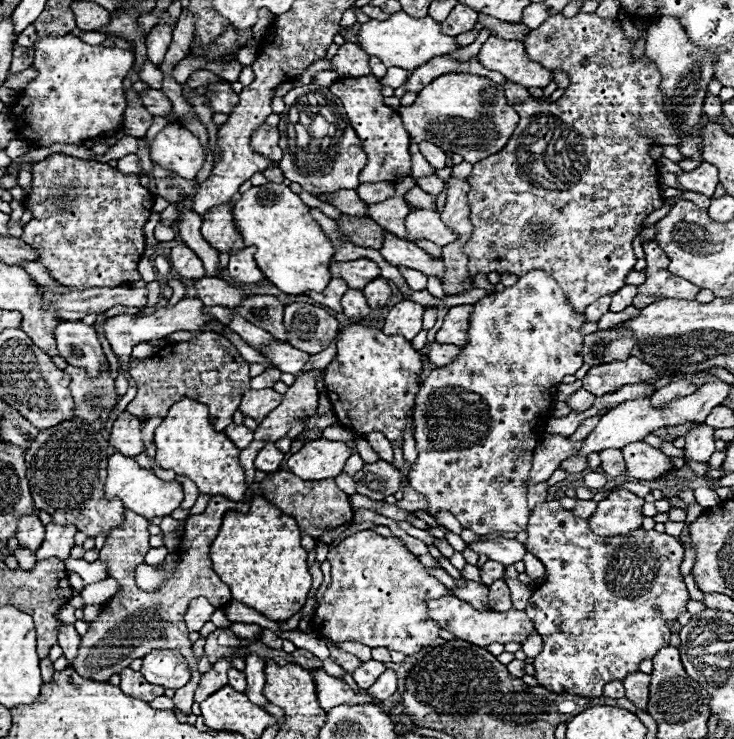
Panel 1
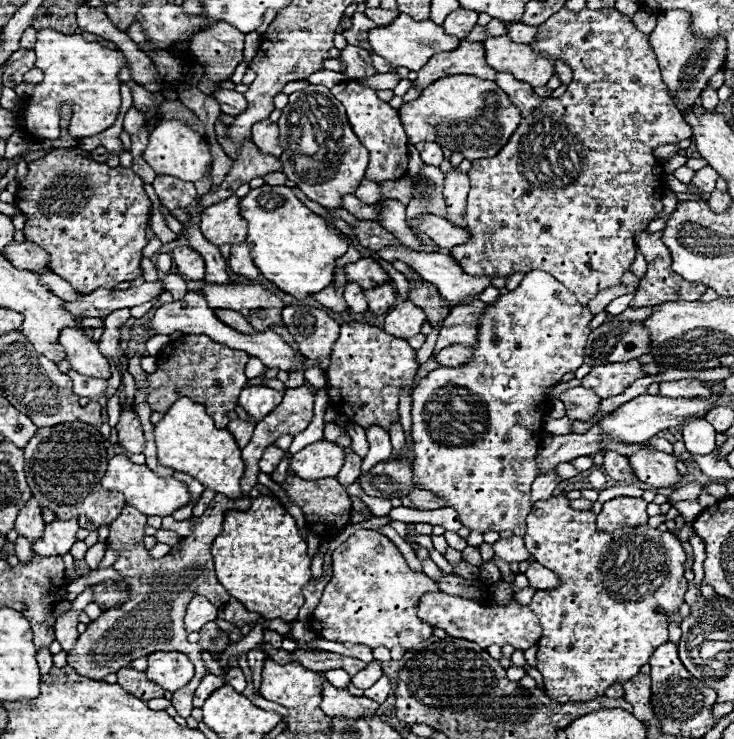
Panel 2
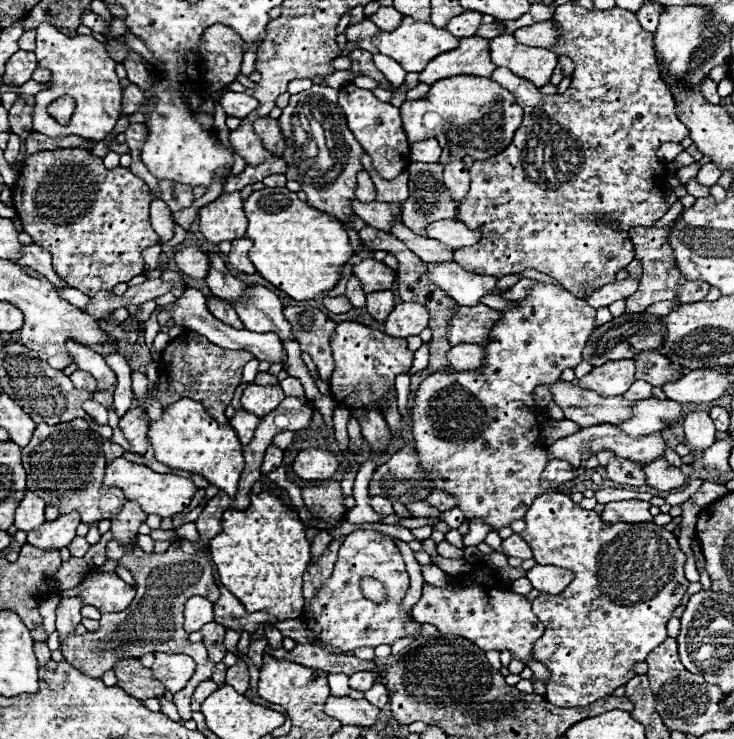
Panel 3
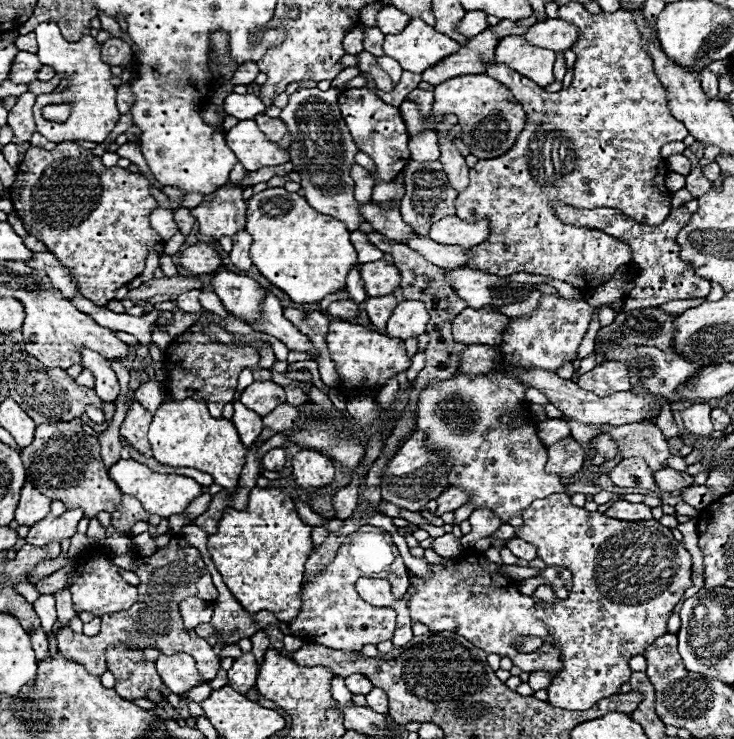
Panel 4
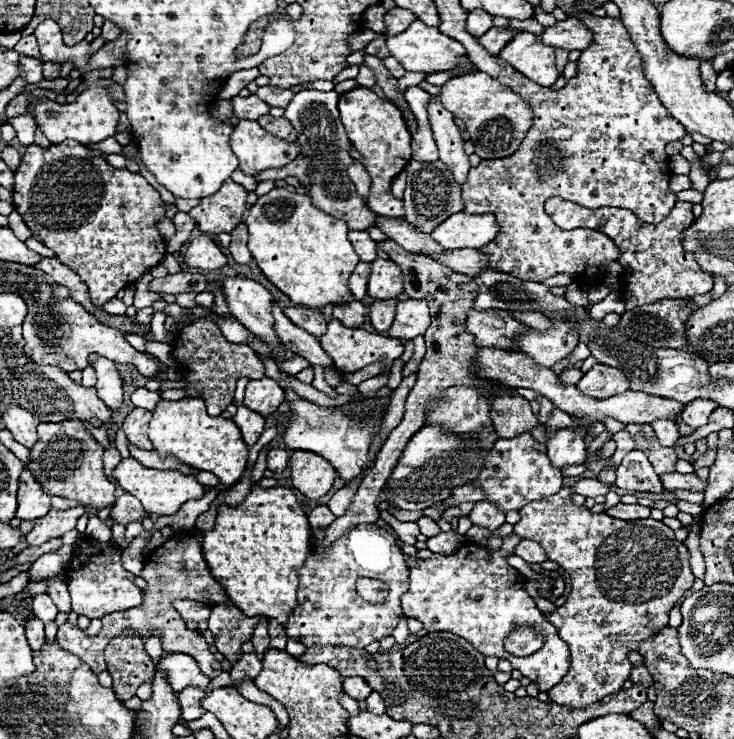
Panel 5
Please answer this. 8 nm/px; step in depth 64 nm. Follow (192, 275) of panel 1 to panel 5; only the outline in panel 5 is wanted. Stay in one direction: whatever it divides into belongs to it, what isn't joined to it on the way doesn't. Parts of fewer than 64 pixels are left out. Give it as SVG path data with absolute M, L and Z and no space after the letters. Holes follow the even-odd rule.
M200 236L192 240L184 254L184 264L188 268L198 268L198 270L216 270L226 266L226 262L228 258L208 236Z

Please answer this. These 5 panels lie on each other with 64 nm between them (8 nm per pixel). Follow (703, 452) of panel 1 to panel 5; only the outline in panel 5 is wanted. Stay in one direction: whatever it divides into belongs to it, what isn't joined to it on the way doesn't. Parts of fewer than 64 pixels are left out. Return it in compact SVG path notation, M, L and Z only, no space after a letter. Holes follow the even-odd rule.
M704 398L692 400L692 404L686 404L686 408L684 408L684 412L682 412L682 420L684 420L690 428L698 430L700 426L706 426L706 424L708 424L708 416L712 414L712 410L714 410L716 406L718 406L718 404L712 402L712 400L704 400Z

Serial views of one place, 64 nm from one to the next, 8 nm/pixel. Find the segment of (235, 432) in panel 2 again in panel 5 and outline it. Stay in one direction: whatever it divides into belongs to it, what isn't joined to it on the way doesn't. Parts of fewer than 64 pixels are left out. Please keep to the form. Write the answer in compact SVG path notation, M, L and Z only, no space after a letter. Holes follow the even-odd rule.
M238 404L236 410L238 410L238 412L236 412L236 416L234 416L232 420L234 420L236 426L240 428L244 442L246 442L248 446L252 446L252 444L260 438L262 430L264 430L266 418L260 416L260 414L256 414L256 412L252 412L252 410L248 410L248 408L244 408L244 404Z

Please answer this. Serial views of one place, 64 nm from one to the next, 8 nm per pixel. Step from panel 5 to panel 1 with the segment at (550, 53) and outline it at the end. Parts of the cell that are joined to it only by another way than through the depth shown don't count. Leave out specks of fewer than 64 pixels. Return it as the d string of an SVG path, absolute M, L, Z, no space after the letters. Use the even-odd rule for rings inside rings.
M490 36L478 54L478 60L484 68L504 74L510 82L520 86L544 88L552 82L552 72L532 62L526 56L524 44L520 40L504 40Z

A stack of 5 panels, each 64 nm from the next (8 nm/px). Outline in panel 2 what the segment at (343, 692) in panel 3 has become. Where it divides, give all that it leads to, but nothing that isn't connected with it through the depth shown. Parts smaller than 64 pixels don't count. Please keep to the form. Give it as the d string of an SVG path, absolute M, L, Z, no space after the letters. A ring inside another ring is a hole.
M334 669L324 672L324 675L334 686L338 688L346 688L351 681L351 676L342 669Z

